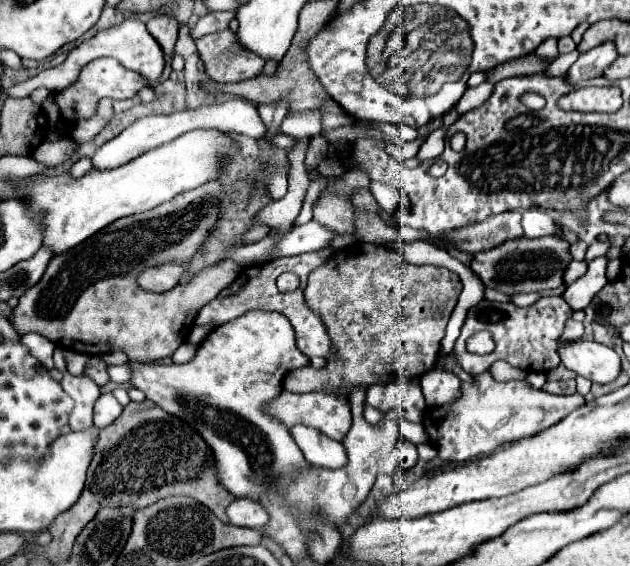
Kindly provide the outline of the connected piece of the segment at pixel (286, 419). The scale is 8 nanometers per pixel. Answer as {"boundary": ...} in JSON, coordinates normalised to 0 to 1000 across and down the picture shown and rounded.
{"boundary":[[[522,689],[494,693],[494,696],[446,693],[437,707],[424,710],[417,717],[417,728],[427,731],[430,739],[443,742],[456,756],[462,756],[465,749],[484,749],[484,753],[494,753],[494,756],[510,760],[513,767],[519,767],[529,777],[544,777],[544,770],[557,756],[557,717],[554,717],[554,703],[544,700],[544,696],[535,696],[535,693],[522,693]]]}

